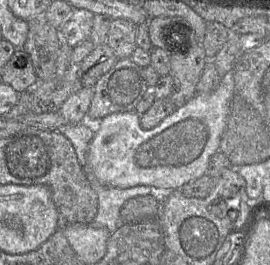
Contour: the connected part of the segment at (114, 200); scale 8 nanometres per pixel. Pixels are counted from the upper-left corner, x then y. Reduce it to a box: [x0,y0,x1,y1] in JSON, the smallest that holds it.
[89,180,172,234]

